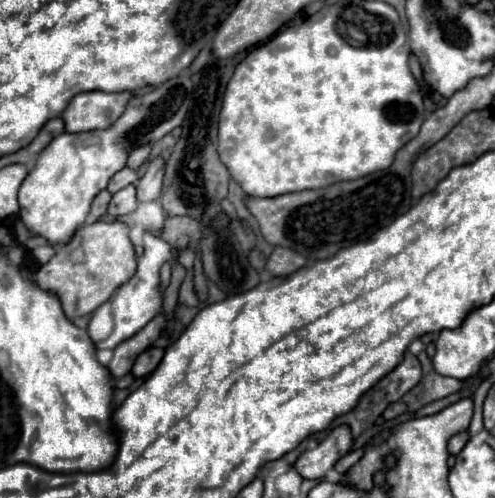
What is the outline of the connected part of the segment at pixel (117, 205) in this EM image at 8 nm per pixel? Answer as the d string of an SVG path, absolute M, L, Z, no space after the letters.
M127 186L123 190L119 190L117 194L113 194L111 202L109 202L109 208L107 208L107 214L113 216L113 218L119 218L123 214L129 214L137 208L137 198L135 198L135 188L133 186Z

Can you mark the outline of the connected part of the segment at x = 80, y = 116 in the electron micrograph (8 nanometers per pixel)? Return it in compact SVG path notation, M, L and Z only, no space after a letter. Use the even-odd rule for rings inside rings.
M81 92L77 94L65 112L61 114L67 132L89 132L89 130L103 130L111 124L111 120L123 114L131 92L109 94L109 92ZM113 100L113 112L111 112Z

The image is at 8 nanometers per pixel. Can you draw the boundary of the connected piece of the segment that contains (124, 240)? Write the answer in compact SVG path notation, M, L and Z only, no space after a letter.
M93 222L81 226L73 238L57 246L55 256L43 264L35 282L61 298L65 316L69 320L91 314L97 306L107 302L115 288L135 274L135 250L129 240L129 228L121 222Z

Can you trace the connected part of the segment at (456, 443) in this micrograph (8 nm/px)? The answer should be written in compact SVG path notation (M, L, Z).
M463 430L463 432L457 432L455 436L451 436L451 440L448 441L448 452L450 455L456 455L463 450L463 446L467 444L469 440L469 432Z

